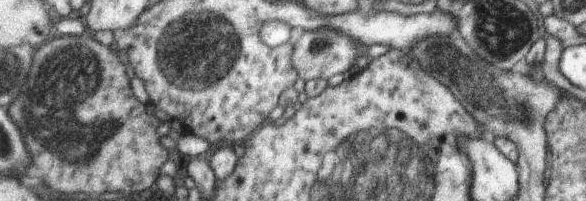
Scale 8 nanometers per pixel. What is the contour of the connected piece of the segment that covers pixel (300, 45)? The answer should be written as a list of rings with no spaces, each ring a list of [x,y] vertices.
[[[329,27],[299,32],[292,47],[292,65],[299,72],[303,81],[327,80],[332,75],[345,73],[355,63],[355,59],[363,53],[363,49],[357,41],[353,41],[347,35],[337,33]]]

